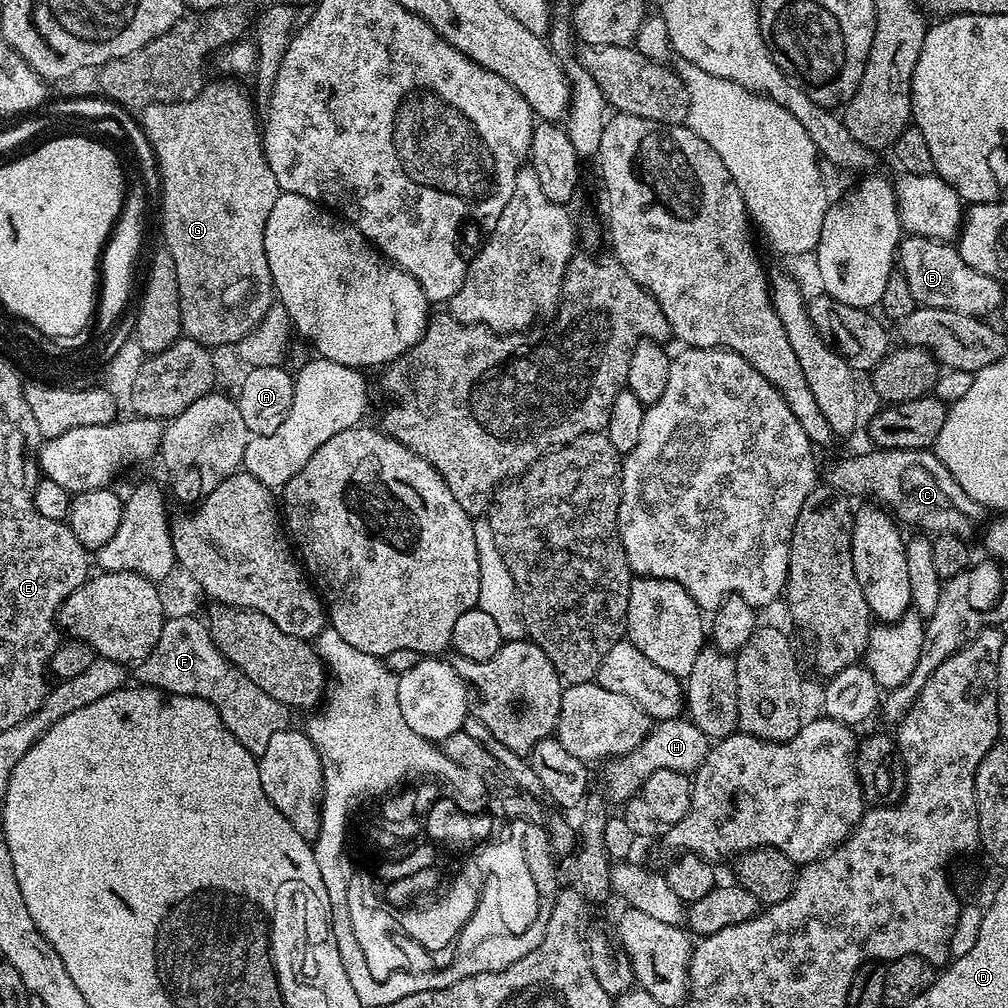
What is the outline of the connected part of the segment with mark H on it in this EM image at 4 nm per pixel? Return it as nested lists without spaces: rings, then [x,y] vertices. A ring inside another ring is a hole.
[[[677,718],[659,721],[633,752],[609,759],[603,765],[603,768],[605,767],[604,788],[608,791],[610,799],[627,802],[643,789],[646,778],[650,778],[654,770],[674,770],[695,774],[702,766],[709,747],[708,736],[702,734],[702,730],[698,730],[698,726],[694,726],[691,720]]]

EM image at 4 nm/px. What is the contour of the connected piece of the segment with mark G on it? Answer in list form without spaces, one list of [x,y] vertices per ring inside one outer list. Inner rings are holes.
[[[216,80],[205,83],[204,89],[196,96],[188,96],[173,104],[146,104],[139,109],[138,119],[144,128],[145,136],[153,148],[156,156],[156,164],[160,174],[160,190],[158,202],[160,202],[160,216],[164,219],[163,247],[170,250],[174,258],[174,270],[178,274],[178,298],[180,299],[180,326],[183,335],[189,340],[196,340],[209,350],[224,348],[227,344],[239,345],[262,322],[266,313],[274,307],[274,289],[272,275],[270,274],[270,262],[264,253],[264,235],[266,234],[266,218],[270,218],[270,209],[274,202],[278,202],[281,191],[278,182],[274,179],[274,173],[264,157],[264,141],[262,139],[262,124],[256,120],[256,112],[252,109],[252,100],[236,84],[228,80]]]

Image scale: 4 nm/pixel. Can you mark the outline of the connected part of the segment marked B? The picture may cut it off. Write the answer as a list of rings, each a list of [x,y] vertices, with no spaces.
[[[905,235],[898,249],[898,271],[910,285],[910,294],[914,294],[917,305],[925,308],[954,310],[958,314],[970,314],[988,318],[999,313],[1006,303],[1005,285],[1000,281],[966,266],[959,247],[930,237]]]

